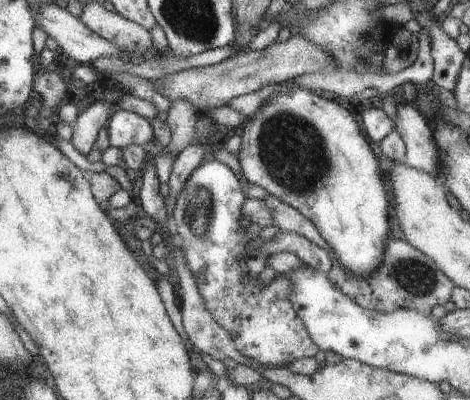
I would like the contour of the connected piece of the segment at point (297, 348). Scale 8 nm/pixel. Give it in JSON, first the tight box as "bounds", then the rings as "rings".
{"bounds":[172,157,319,367],"rings":[[[209,157],[185,182],[184,188],[178,193],[177,202],[172,215],[177,226],[178,243],[183,250],[189,271],[203,296],[205,307],[216,321],[232,337],[233,343],[246,359],[252,359],[262,367],[286,367],[295,360],[314,357],[319,351],[318,345],[312,340],[303,320],[295,311],[289,293],[291,280],[288,275],[276,275],[270,284],[264,286],[258,282],[258,276],[249,277],[242,270],[238,256],[246,246],[246,230],[240,226],[242,205],[246,200],[236,171],[223,162]]]}

